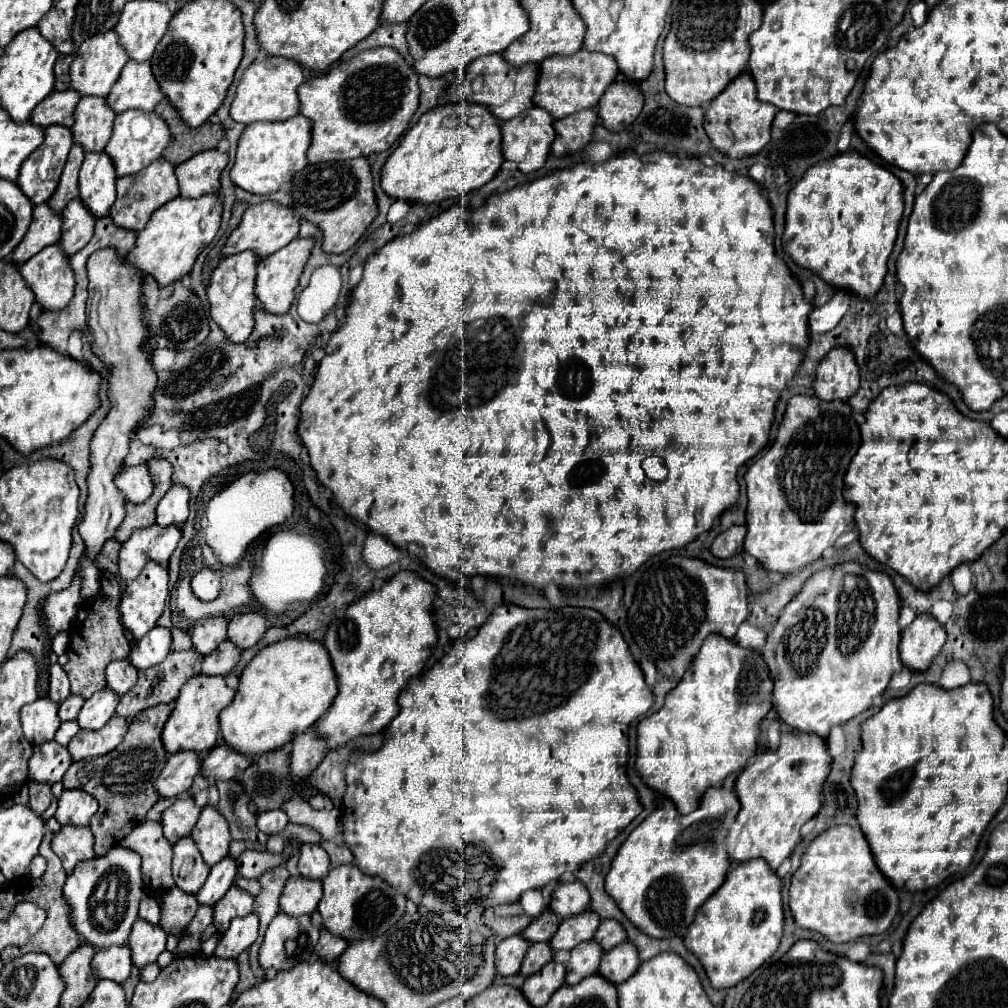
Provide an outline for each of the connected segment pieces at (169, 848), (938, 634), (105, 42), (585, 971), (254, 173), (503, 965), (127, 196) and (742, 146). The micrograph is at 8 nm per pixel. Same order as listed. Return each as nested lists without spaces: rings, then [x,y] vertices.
[[[143,821],[131,831],[131,835],[127,835],[127,839],[123,839],[121,845],[141,855],[143,879],[151,893],[165,893],[175,887],[171,873],[173,845],[163,835],[161,821]]]
[[[931,613],[917,615],[915,621],[901,633],[899,655],[903,665],[911,671],[925,671],[945,645],[945,639],[945,627]]]
[[[115,31],[95,35],[77,47],[75,61],[71,63],[71,89],[79,91],[81,95],[107,97],[113,83],[119,79],[121,69],[125,67],[127,61],[129,61],[129,55],[123,49],[123,45],[119,43],[119,37]]]
[[[583,941],[571,951],[571,959],[567,961],[567,983],[575,985],[587,975],[599,971],[599,963],[603,957],[603,949],[595,941]]]
[[[295,115],[287,121],[265,121],[265,123],[253,123],[247,125],[239,139],[237,147],[237,159],[231,169],[231,181],[257,195],[267,195],[281,185],[289,183],[297,171],[301,171],[307,165],[307,149],[311,145],[311,119],[305,119],[303,115]]]
[[[511,935],[507,939],[503,939],[495,951],[495,965],[497,965],[497,973],[499,975],[515,975],[527,955],[529,949],[529,941],[523,935]]]
[[[161,157],[161,159],[153,161],[149,167],[141,169],[139,173],[125,175],[125,177],[117,179],[117,201],[113,203],[109,217],[113,219],[115,225],[119,225],[123,229],[141,231],[147,225],[153,211],[159,209],[161,205],[165,205],[167,201],[175,199],[175,197],[179,197],[175,165],[169,163],[165,157]]]
[[[743,71],[739,77],[735,77],[725,91],[721,91],[719,97],[715,97],[705,111],[705,131],[713,143],[715,149],[721,153],[741,159],[747,155],[759,153],[771,139],[771,125],[777,115],[777,107],[771,103],[763,103],[757,99],[757,87],[751,79],[749,71]]]

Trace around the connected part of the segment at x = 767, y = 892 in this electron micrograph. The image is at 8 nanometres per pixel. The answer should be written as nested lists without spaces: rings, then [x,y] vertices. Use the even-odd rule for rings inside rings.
[[[751,859],[731,867],[725,883],[697,911],[685,935],[687,947],[703,963],[715,989],[727,989],[747,979],[775,951],[783,937],[781,879],[767,861]]]

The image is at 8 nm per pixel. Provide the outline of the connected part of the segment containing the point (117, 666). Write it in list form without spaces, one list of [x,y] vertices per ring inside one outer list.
[[[117,659],[107,665],[107,687],[119,695],[125,695],[137,679],[137,669],[129,659]]]

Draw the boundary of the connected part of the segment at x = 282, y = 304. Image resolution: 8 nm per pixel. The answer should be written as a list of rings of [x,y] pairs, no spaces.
[[[299,237],[299,239],[293,239],[289,245],[285,245],[283,249],[275,251],[273,255],[265,257],[259,261],[259,267],[257,267],[257,285],[255,285],[255,295],[257,299],[261,301],[263,309],[269,311],[269,313],[287,313],[291,303],[293,303],[293,297],[295,297],[295,287],[299,283],[299,277],[303,273],[303,267],[311,255],[311,249],[315,245],[315,239],[309,239],[309,237]]]

